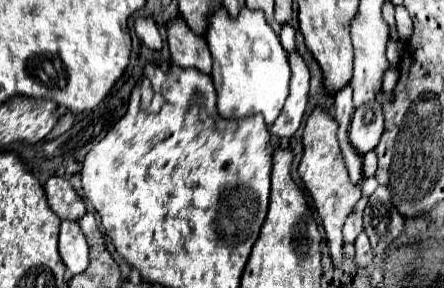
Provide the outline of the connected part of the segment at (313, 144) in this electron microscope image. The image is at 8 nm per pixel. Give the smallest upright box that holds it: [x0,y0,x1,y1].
[299,109,361,267]

